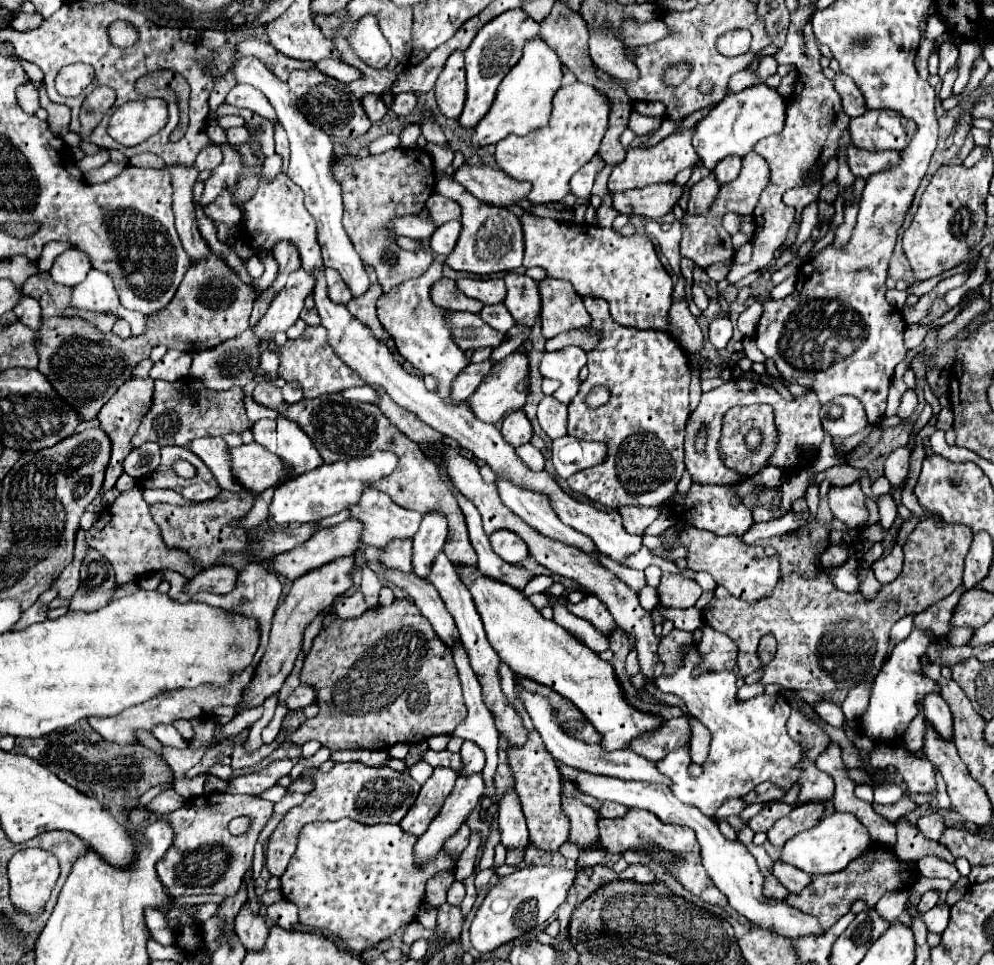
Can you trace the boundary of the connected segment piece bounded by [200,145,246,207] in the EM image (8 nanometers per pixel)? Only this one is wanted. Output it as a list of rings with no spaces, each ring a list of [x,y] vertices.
[[[220,145],[224,161],[218,165],[218,171],[212,171],[212,177],[204,181],[204,191],[200,197],[200,205],[206,207],[216,201],[224,191],[230,191],[234,197],[236,187],[240,183],[240,173],[244,171],[244,157],[230,145]]]

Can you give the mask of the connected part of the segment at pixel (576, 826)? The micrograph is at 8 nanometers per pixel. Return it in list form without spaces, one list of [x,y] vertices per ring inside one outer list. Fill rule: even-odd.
[[[562,779],[562,811],[570,821],[568,837],[578,849],[588,849],[600,841],[598,811],[576,799],[576,793],[580,793],[580,789],[572,781]]]

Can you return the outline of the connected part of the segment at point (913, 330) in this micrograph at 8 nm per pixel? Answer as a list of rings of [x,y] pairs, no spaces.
[[[918,324],[907,325],[904,332],[904,342],[906,348],[909,351],[920,348],[928,330],[928,327]]]

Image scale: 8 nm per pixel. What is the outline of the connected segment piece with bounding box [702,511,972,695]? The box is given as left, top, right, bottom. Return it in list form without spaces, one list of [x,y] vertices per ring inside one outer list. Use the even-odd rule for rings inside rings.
[[[926,513],[926,517],[918,523],[918,527],[912,531],[908,541],[904,543],[904,567],[900,575],[888,583],[882,585],[878,595],[874,599],[864,599],[862,591],[846,593],[840,591],[832,579],[826,567],[818,567],[816,577],[806,579],[798,571],[784,573],[774,589],[774,593],[768,599],[762,599],[758,605],[746,605],[744,601],[738,601],[734,595],[726,593],[726,589],[716,587],[712,601],[704,607],[702,615],[706,625],[712,629],[726,633],[736,645],[738,645],[738,671],[740,677],[748,677],[760,667],[756,649],[762,635],[772,633],[778,639],[778,651],[774,661],[770,661],[764,667],[762,683],[778,683],[792,691],[814,691],[814,693],[832,693],[834,689],[852,689],[860,683],[872,683],[878,675],[880,667],[886,661],[888,645],[890,645],[890,629],[892,625],[902,619],[908,613],[920,613],[934,605],[938,599],[950,595],[954,587],[962,583],[962,571],[964,571],[964,557],[972,543],[972,529],[960,523],[946,523],[938,513]]]

